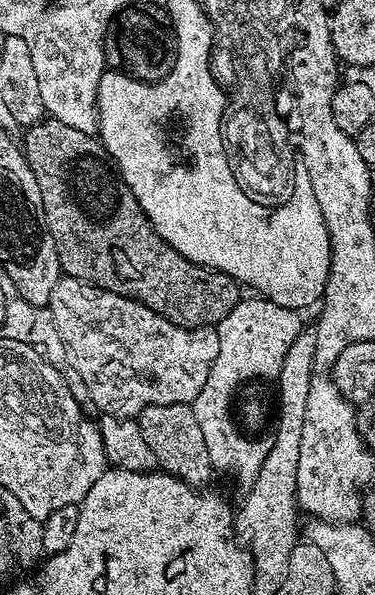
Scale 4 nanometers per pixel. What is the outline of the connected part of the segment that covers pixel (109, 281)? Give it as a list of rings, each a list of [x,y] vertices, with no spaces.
[[[43,119],[25,130],[24,152],[26,162],[40,183],[40,199],[44,207],[46,232],[49,233],[62,272],[67,277],[75,277],[101,289],[133,297],[146,305],[156,315],[168,319],[185,329],[209,329],[217,327],[240,300],[239,282],[218,269],[207,269],[189,261],[180,251],[176,251],[152,227],[146,212],[136,203],[132,191],[116,172],[106,148],[97,136],[76,131],[68,123],[53,119]]]

